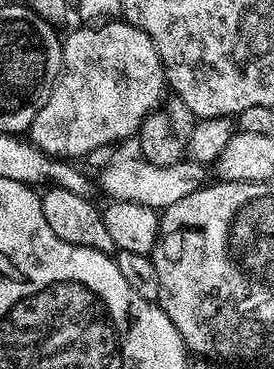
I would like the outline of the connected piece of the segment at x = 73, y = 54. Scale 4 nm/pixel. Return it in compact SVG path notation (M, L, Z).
M105 19L100 23L85 23L61 46L61 74L53 84L49 101L35 115L27 130L28 140L47 155L62 159L85 159L89 152L104 145L116 146L116 141L136 138L151 113L162 108L166 100L165 68L155 43L139 27L124 19Z

